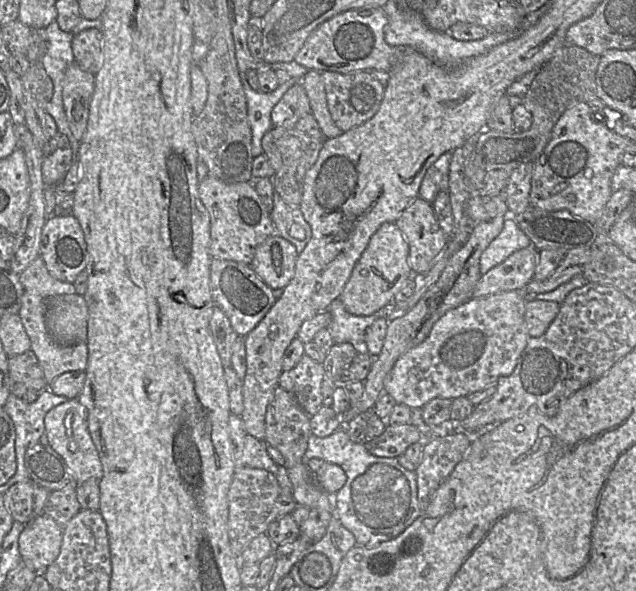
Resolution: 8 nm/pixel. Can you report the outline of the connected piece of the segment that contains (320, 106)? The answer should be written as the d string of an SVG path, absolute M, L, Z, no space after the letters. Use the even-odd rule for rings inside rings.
M309 70L300 81L308 97L311 113L316 119L324 139L335 138L343 133L334 123L328 109L326 92L321 73Z

